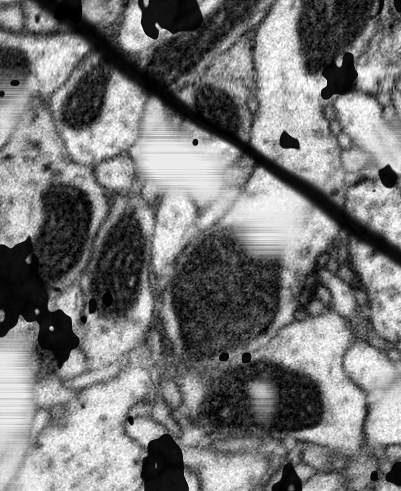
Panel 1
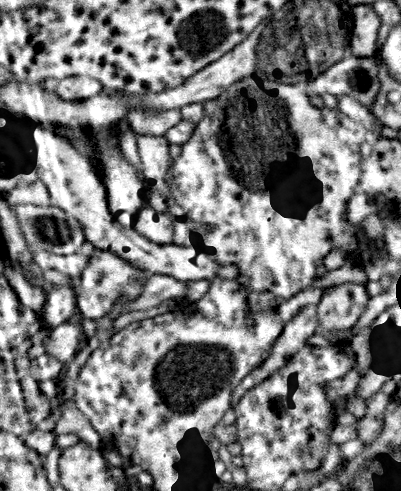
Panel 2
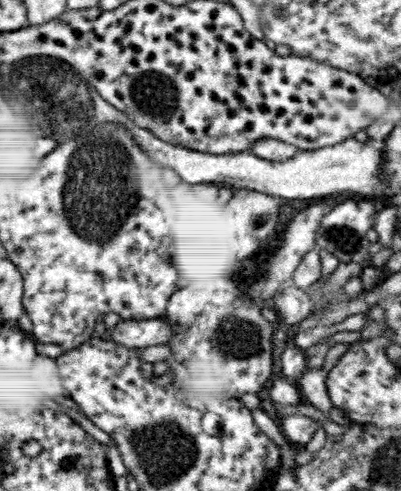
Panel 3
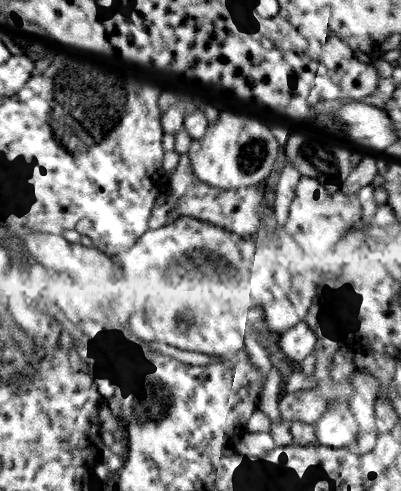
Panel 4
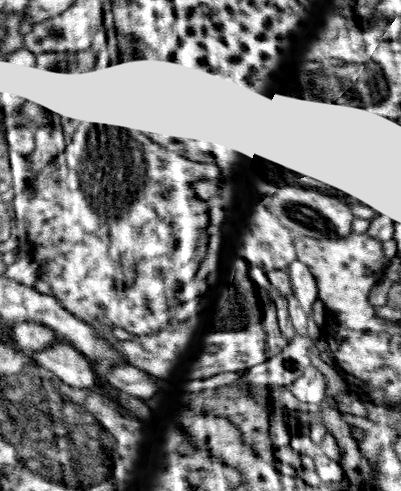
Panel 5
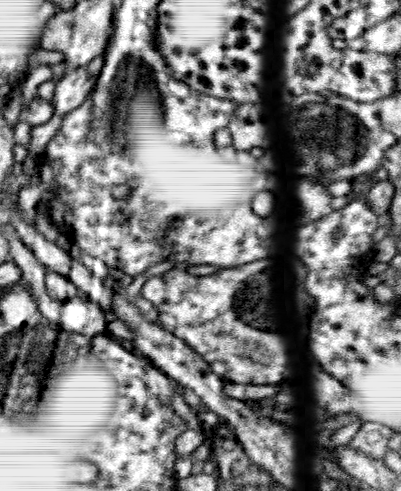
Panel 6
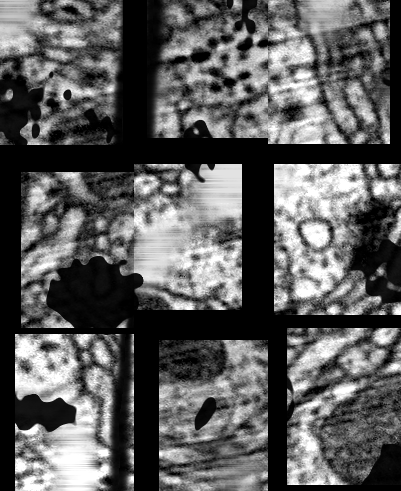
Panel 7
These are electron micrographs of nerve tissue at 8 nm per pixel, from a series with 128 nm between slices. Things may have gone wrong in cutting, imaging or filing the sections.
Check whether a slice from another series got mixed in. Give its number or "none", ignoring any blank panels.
1

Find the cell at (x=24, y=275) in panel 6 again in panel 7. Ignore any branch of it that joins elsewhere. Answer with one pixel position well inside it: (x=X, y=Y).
(x=364, y=359)

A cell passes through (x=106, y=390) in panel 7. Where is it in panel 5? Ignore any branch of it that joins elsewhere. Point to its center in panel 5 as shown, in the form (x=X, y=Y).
(x=311, y=389)

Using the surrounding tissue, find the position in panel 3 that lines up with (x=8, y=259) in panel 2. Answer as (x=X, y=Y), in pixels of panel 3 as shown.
(x=344, y=328)

